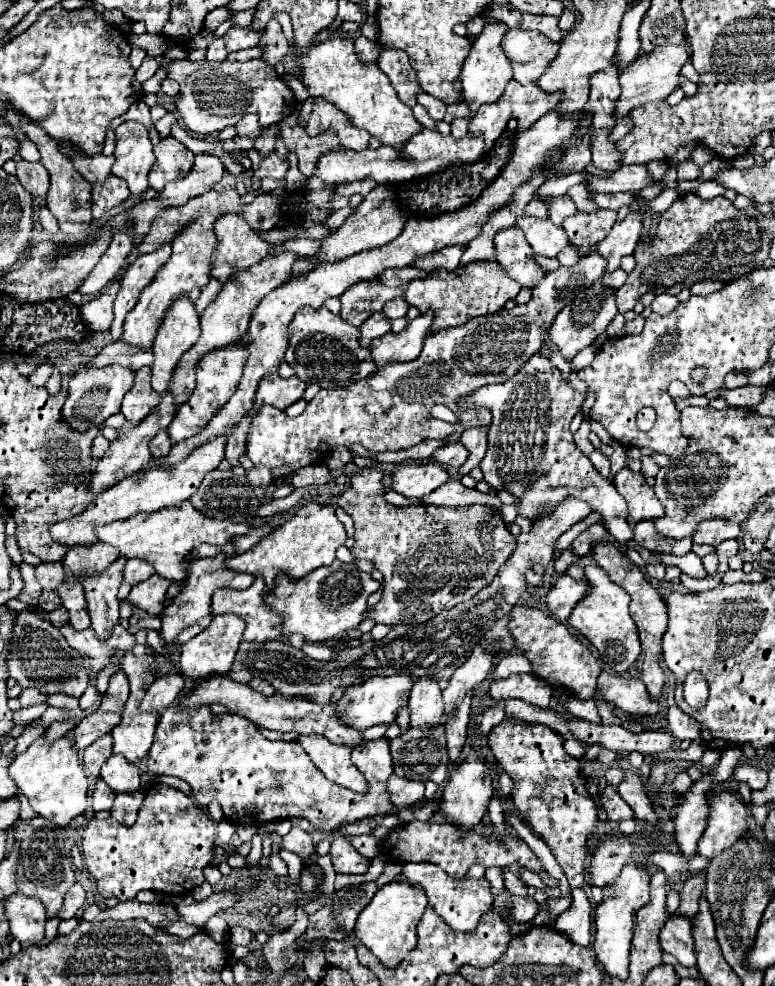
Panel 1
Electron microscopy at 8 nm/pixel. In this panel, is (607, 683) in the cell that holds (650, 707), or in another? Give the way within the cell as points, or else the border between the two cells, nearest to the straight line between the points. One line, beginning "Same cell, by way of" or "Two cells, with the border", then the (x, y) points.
Same cell, by way of (624, 691)

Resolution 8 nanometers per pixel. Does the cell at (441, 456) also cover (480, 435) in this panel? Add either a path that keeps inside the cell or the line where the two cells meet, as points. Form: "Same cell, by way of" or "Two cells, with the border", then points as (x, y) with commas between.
Two cells, with the border (458, 470), (460, 469), (460, 466), (463, 466), (465, 464), (465, 461), (468, 459), (469, 456), (468, 449), (460, 441)

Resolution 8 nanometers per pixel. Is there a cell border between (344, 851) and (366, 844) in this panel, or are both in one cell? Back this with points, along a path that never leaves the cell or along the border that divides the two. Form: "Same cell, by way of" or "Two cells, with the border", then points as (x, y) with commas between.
Two cells, with the border (347, 836), (352, 846), (360, 854), (371, 860)

